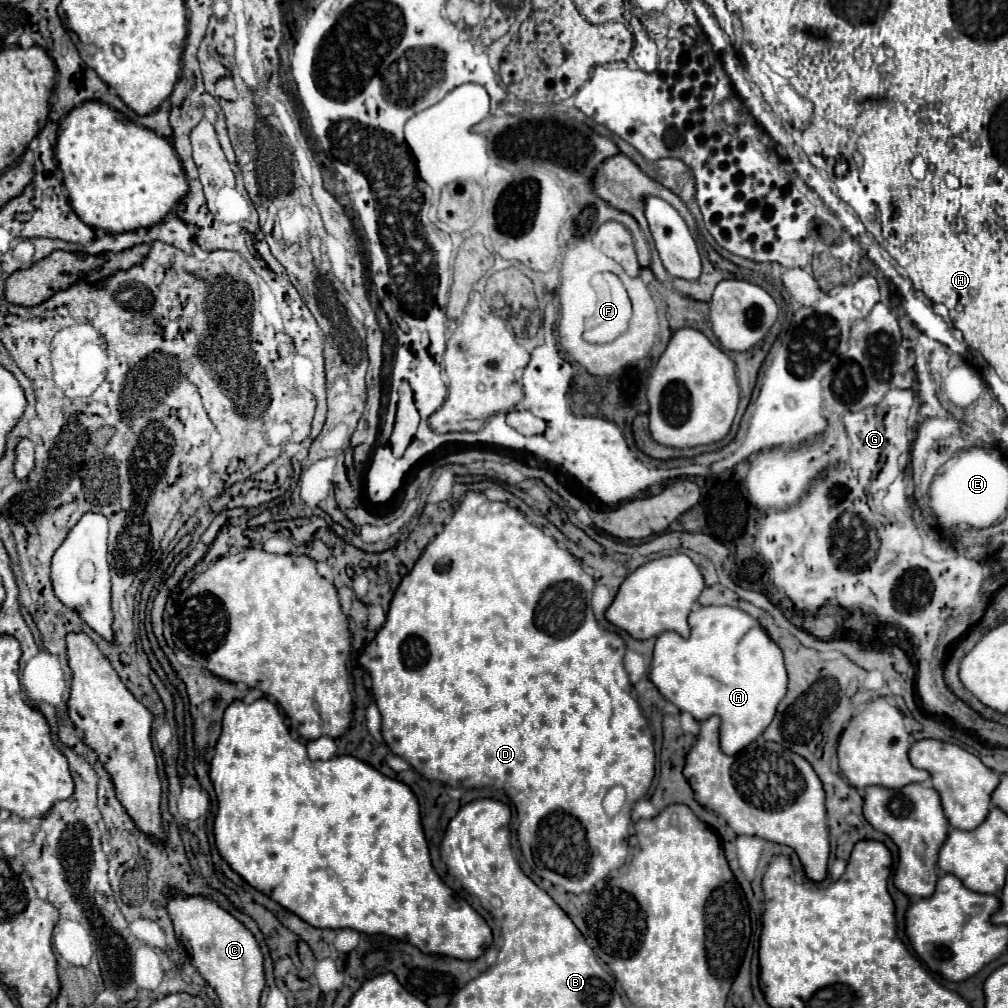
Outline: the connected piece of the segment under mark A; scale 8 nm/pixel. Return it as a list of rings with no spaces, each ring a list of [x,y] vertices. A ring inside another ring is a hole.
[[[700,606],[696,610],[690,612],[690,636],[688,638],[682,638],[678,636],[676,632],[664,632],[656,638],[656,646],[654,646],[654,660],[652,660],[652,668],[650,668],[650,680],[654,682],[654,686],[660,690],[660,694],[664,698],[670,698],[670,702],[674,706],[678,706],[680,712],[688,712],[692,714],[698,722],[710,718],[712,714],[720,716],[722,724],[720,724],[720,746],[722,746],[722,752],[728,752],[730,756],[734,756],[736,752],[740,752],[742,748],[746,748],[748,744],[752,744],[766,728],[768,724],[772,722],[774,714],[776,714],[776,708],[780,704],[780,700],[786,696],[786,690],[788,690],[788,674],[786,674],[786,668],[784,668],[784,654],[780,650],[780,646],[768,636],[768,632],[760,626],[760,622],[752,616],[748,616],[744,610],[740,608],[732,608],[732,606]]]

